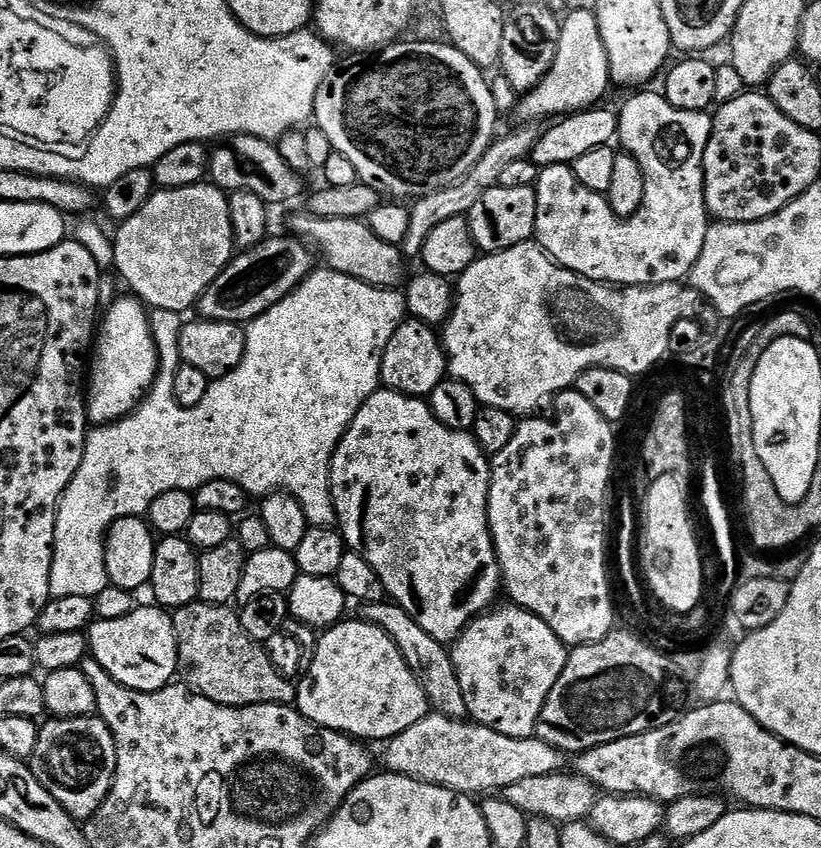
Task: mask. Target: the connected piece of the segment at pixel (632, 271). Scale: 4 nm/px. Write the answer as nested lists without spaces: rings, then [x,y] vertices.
[[[640,90],[637,96],[632,96],[626,101],[622,108],[618,110],[619,130],[617,139],[622,145],[623,151],[628,152],[632,157],[636,158],[640,167],[644,170],[646,178],[646,198],[642,198],[642,206],[634,215],[630,217],[616,216],[614,210],[610,210],[607,195],[595,192],[594,190],[586,190],[586,186],[582,186],[582,182],[578,182],[578,178],[572,173],[571,167],[567,164],[559,164],[558,166],[546,166],[540,169],[540,179],[536,181],[534,187],[536,189],[536,201],[538,202],[538,214],[536,215],[536,234],[535,239],[541,248],[552,257],[556,263],[561,264],[563,268],[569,268],[572,272],[578,273],[591,280],[595,280],[597,284],[610,284],[613,286],[647,286],[649,284],[675,284],[683,281],[685,278],[691,277],[694,262],[698,262],[698,258],[702,254],[702,246],[706,242],[706,234],[710,227],[710,217],[708,215],[708,207],[706,206],[706,198],[704,197],[704,155],[706,154],[706,142],[710,138],[710,130],[712,129],[712,117],[708,112],[691,112],[690,110],[678,110],[674,106],[670,106],[670,102],[659,91],[644,92],[648,90]]]

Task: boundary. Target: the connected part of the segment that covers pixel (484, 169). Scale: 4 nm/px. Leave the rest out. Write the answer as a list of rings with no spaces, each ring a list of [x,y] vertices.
[[[524,122],[519,126],[521,128],[516,128],[513,132],[506,133],[505,136],[504,133],[497,135],[486,154],[463,178],[446,188],[440,188],[437,192],[431,192],[429,196],[421,196],[419,200],[411,205],[410,231],[407,232],[402,245],[405,257],[419,257],[426,238],[430,238],[430,233],[441,222],[447,222],[449,218],[458,218],[459,216],[467,217],[468,211],[474,206],[474,202],[478,202],[478,198],[482,198],[482,194],[486,194],[486,190],[495,188],[499,184],[502,178],[502,170],[506,170],[506,166],[511,166],[513,162],[527,160],[531,157],[534,146],[540,141],[541,129],[532,122]]]

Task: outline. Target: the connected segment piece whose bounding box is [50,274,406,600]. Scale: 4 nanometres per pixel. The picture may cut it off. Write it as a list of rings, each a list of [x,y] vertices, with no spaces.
[[[313,274],[303,280],[296,289],[282,302],[270,306],[266,314],[249,320],[246,325],[248,337],[246,338],[246,354],[242,362],[230,374],[226,374],[221,380],[213,380],[206,390],[206,398],[198,402],[198,406],[184,408],[174,398],[174,374],[180,369],[182,363],[179,351],[175,347],[161,347],[160,370],[156,373],[156,381],[148,389],[147,396],[141,400],[139,406],[120,420],[112,424],[102,424],[93,427],[88,433],[84,443],[82,454],[82,466],[74,474],[70,486],[60,498],[60,506],[56,509],[56,529],[54,530],[54,554],[52,555],[52,569],[50,570],[50,597],[58,598],[82,598],[83,596],[96,597],[102,594],[109,586],[106,574],[106,562],[104,561],[104,539],[108,536],[110,526],[118,522],[118,518],[130,518],[131,516],[143,517],[148,507],[158,498],[158,494],[166,494],[166,490],[186,490],[192,492],[211,480],[229,480],[252,498],[263,498],[274,492],[289,492],[302,506],[309,525],[314,528],[330,528],[337,523],[336,507],[332,501],[332,459],[336,453],[336,447],[341,438],[346,434],[350,422],[354,422],[354,414],[381,387],[380,371],[382,370],[382,354],[386,354],[386,342],[394,338],[394,330],[403,324],[406,319],[403,291],[390,288],[375,288],[366,282],[358,281],[352,284],[352,278],[339,274],[327,274],[319,276]]]

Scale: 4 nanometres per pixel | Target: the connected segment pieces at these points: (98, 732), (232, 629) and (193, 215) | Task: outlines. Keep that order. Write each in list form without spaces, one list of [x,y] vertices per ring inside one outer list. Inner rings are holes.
[[[93,714],[48,718],[39,725],[39,729],[38,742],[30,757],[33,774],[77,822],[87,822],[102,802],[106,802],[114,782],[116,747],[110,726],[106,726],[99,714]]]
[[[197,602],[171,613],[178,646],[178,676],[210,702],[245,708],[259,704],[296,703],[296,684],[270,662],[267,647],[242,630],[239,615],[228,606]]]
[[[211,182],[186,186],[182,190],[162,188],[153,191],[151,198],[130,218],[126,218],[114,232],[114,268],[129,284],[131,295],[144,301],[152,310],[174,310],[184,314],[222,274],[234,255],[234,230],[230,226],[228,196]]]

